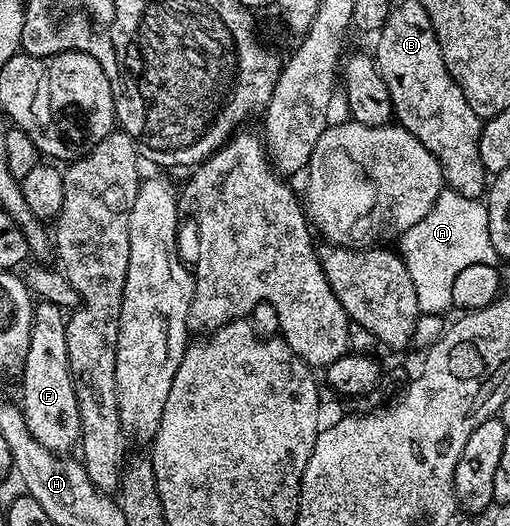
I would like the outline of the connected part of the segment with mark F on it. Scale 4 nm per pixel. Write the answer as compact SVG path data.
M37 301L32 311L32 327L30 328L30 348L24 357L22 375L24 379L20 382L19 405L24 411L26 428L30 428L37 440L48 450L64 456L68 450L80 441L80 402L76 398L77 383L74 381L72 366L68 362L68 349L66 348L66 314L61 307L46 301Z

